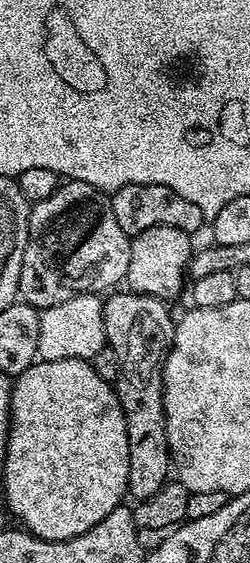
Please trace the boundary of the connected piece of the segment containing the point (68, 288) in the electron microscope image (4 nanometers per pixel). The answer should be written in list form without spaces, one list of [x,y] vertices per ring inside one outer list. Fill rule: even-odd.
[[[81,180],[61,183],[50,198],[31,205],[28,213],[28,241],[22,258],[19,299],[37,310],[66,302],[66,298],[81,296],[83,292],[103,293],[103,288],[112,290],[125,279],[130,266],[132,241],[118,226],[109,197]]]

